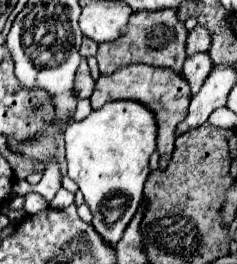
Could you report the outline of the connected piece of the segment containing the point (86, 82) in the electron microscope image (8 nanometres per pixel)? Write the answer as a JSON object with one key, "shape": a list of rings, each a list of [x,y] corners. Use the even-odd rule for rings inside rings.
{"shape":[[[82,58],[80,66],[78,66],[78,72],[76,72],[76,92],[80,94],[78,98],[90,98],[92,92],[94,92],[94,80],[90,76],[90,68],[88,68],[88,62],[86,58]]]}

